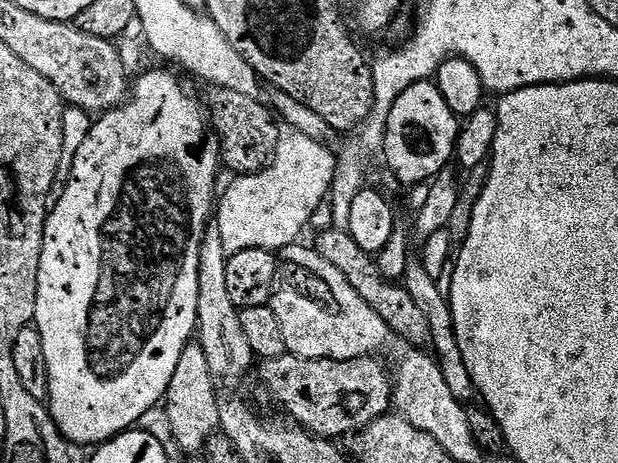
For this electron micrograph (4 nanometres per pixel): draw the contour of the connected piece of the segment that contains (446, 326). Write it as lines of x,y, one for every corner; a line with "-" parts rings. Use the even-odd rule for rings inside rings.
411,257
407,261
407,273
403,285
407,289
407,293
411,293
411,301
415,301
415,305
419,305
423,317
427,317
427,329
431,329
431,337
429,338
431,351
443,373
444,380
447,381
448,388
451,389
452,396
461,403
472,404
477,395
477,387
473,383
471,373
467,373
467,361
463,361
463,352
459,349
459,337
455,333
455,321
449,308
446,292
444,290
441,292
440,286
442,284
438,280
432,279
427,273
424,258

